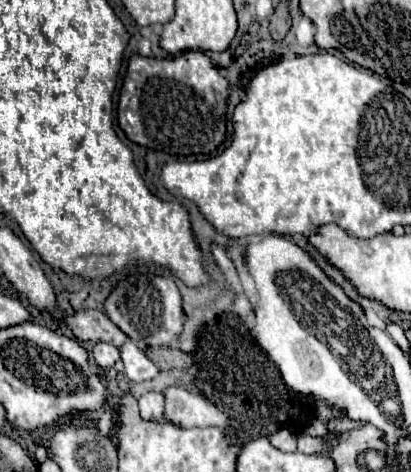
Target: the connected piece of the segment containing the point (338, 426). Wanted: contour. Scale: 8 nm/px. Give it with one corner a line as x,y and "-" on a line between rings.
347,419
342,420
329,420
326,424
327,429
335,432
343,432
345,430
351,430
355,428
360,428
366,425
364,422
355,422

